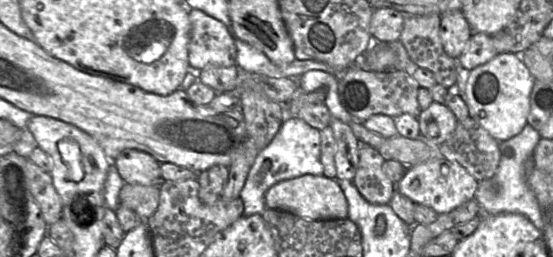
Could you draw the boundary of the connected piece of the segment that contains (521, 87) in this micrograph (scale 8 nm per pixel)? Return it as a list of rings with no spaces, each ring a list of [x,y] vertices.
[[[503,53],[470,71],[463,71],[463,74],[464,76],[458,82],[458,90],[456,91],[464,99],[468,107],[469,117],[474,119],[499,142],[519,134],[527,124],[530,110],[530,93],[535,80],[526,65],[514,53]]]

